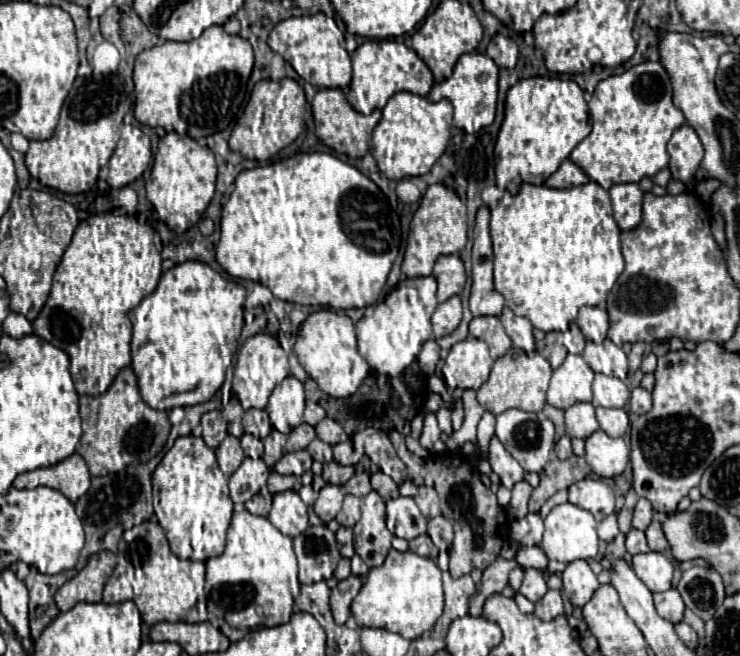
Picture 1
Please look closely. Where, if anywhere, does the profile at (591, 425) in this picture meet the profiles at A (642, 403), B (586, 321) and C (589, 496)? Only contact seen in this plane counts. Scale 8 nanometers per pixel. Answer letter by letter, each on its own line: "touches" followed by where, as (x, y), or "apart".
A: apart
B: apart
C: apart

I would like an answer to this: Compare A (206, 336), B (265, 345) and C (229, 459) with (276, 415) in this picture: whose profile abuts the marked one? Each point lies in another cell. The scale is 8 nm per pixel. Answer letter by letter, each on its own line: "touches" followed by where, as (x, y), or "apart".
A: apart
B: touches (273, 390)
C: apart

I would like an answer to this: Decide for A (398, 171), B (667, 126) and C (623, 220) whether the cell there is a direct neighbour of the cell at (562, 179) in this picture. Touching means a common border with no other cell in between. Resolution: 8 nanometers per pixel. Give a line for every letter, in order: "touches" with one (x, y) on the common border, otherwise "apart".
A: apart
B: touches (580, 167)
C: apart

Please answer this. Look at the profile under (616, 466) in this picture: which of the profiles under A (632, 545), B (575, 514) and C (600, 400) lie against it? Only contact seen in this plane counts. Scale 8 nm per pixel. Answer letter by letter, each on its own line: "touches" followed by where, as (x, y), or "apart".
A: apart
B: apart
C: apart

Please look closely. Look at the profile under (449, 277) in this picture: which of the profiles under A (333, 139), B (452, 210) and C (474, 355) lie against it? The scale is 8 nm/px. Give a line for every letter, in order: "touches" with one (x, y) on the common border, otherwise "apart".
A: apart
B: touches (439, 257)
C: apart

